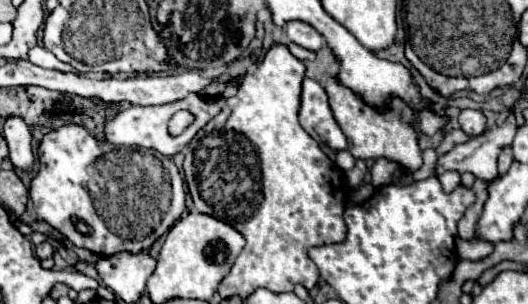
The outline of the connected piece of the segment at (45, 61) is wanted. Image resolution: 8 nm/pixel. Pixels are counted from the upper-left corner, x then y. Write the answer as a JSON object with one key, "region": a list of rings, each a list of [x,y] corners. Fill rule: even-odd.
{"region":[[[36,46],[30,50],[30,58],[28,58],[32,64],[40,66],[40,68],[50,68],[50,70],[60,70],[60,72],[76,72],[70,64],[58,60],[50,50],[42,48],[42,46]]]}

